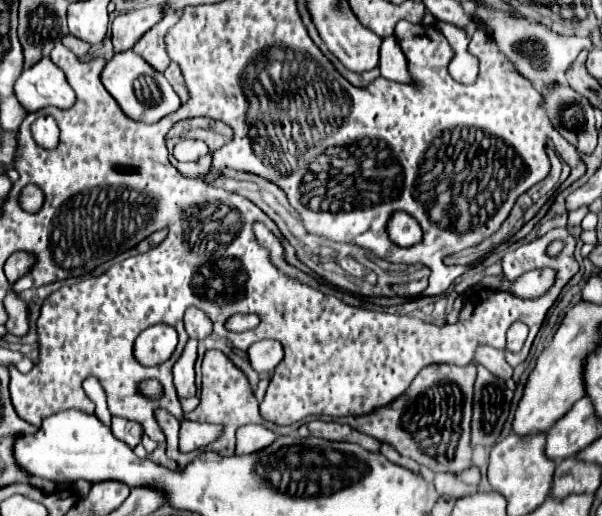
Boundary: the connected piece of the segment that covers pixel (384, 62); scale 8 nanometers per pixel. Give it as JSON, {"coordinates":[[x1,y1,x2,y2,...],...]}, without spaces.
{"coordinates":[[384,38,382,46,380,46,380,72,384,78,394,80,394,82,402,82,402,84,412,84,412,78,408,70,407,59,400,46,398,40,392,38]]}

